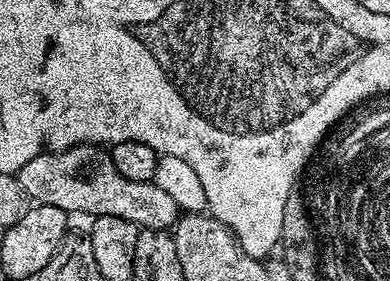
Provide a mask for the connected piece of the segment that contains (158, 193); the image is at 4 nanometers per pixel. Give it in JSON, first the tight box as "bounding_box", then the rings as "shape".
{"bounding_box":[17,145,181,230],"shape":[[[74,145],[62,153],[39,153],[37,159],[29,159],[17,174],[21,187],[32,202],[61,207],[68,215],[88,213],[88,218],[117,215],[117,219],[129,219],[140,229],[170,230],[181,216],[179,204],[157,187],[154,181],[133,183],[113,167],[113,159],[106,148],[98,145]]]}

